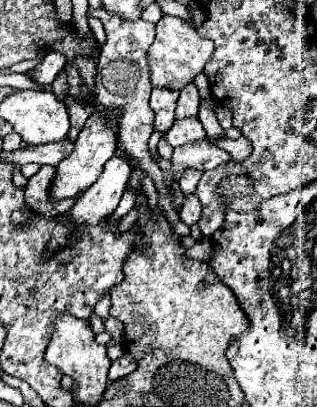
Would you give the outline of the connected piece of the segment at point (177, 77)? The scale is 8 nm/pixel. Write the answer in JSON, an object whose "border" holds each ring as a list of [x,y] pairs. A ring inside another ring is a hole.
{"border":[[[162,16],[160,22],[156,24],[156,38],[152,46],[146,50],[152,88],[182,90],[184,86],[192,84],[198,74],[204,72],[204,66],[212,58],[212,54],[214,54],[212,40],[198,36],[198,32],[180,18]]]}

